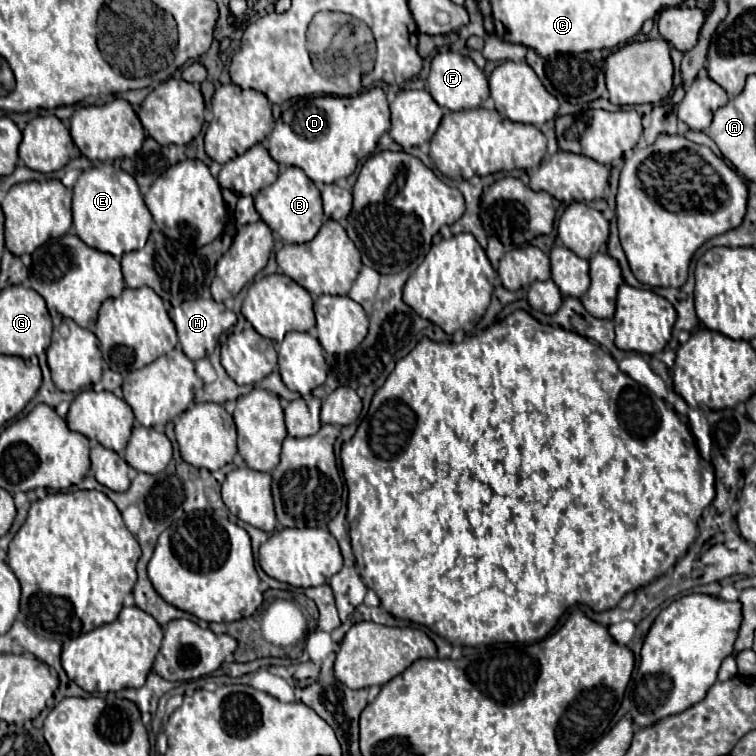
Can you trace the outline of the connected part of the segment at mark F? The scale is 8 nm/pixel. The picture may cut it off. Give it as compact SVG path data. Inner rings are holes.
M439 52L431 62L431 72L427 78L427 90L439 106L449 110L469 110L479 108L483 100L489 98L489 86L483 72L475 66L469 56L457 52Z

